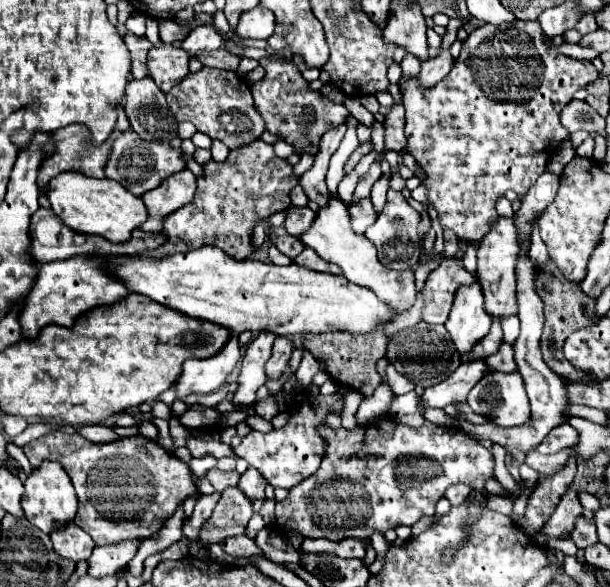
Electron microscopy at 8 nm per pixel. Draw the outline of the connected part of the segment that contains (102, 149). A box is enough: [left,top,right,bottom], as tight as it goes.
[38,107,130,191]

